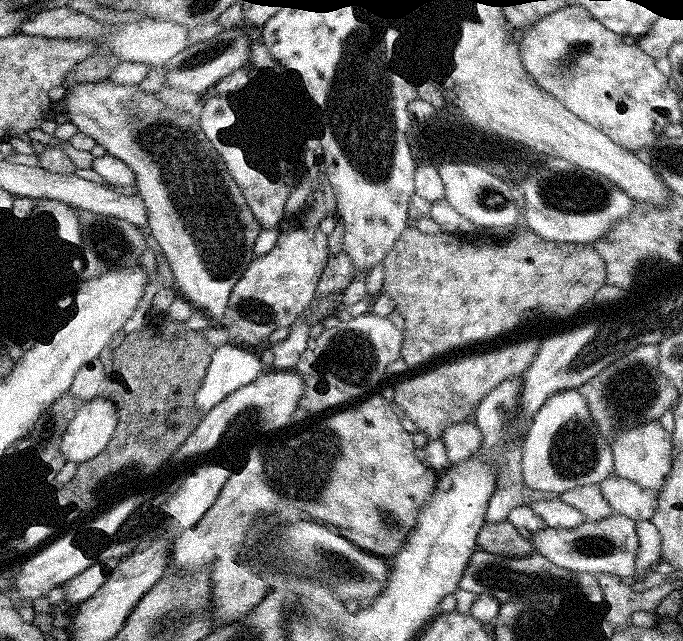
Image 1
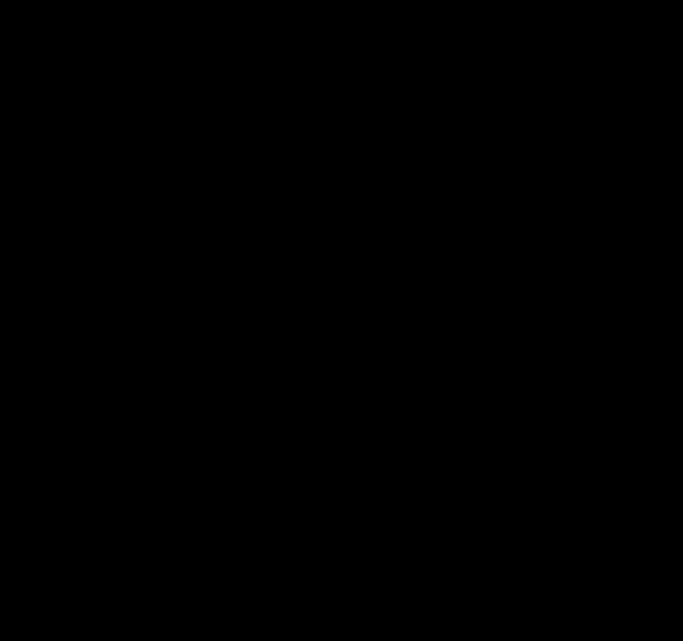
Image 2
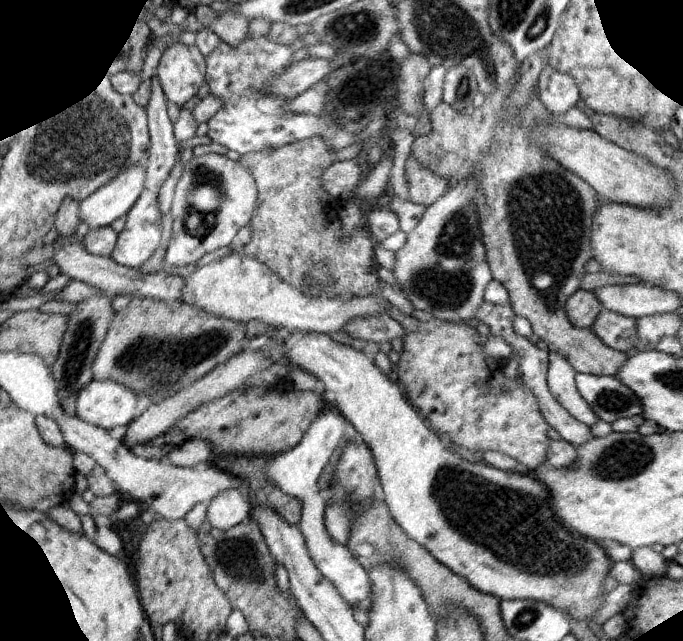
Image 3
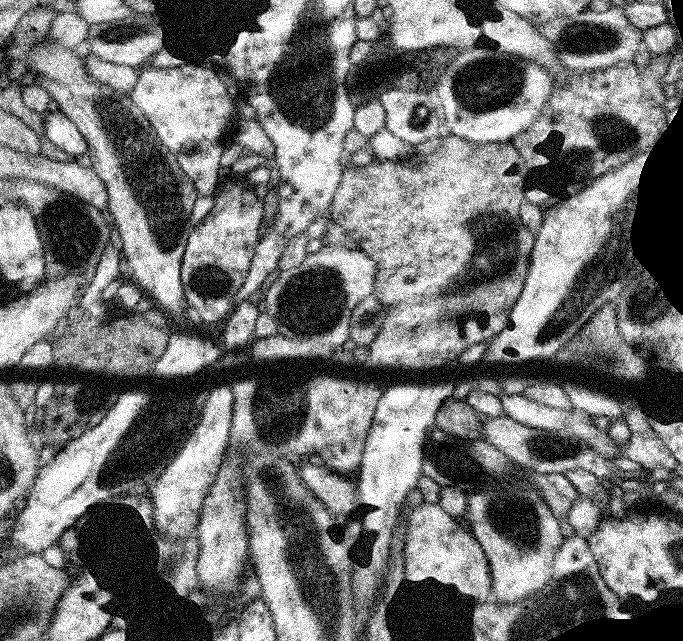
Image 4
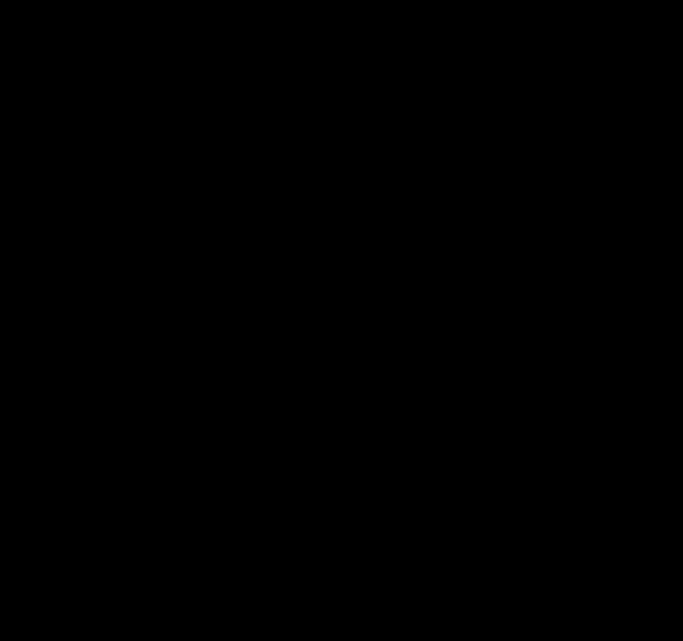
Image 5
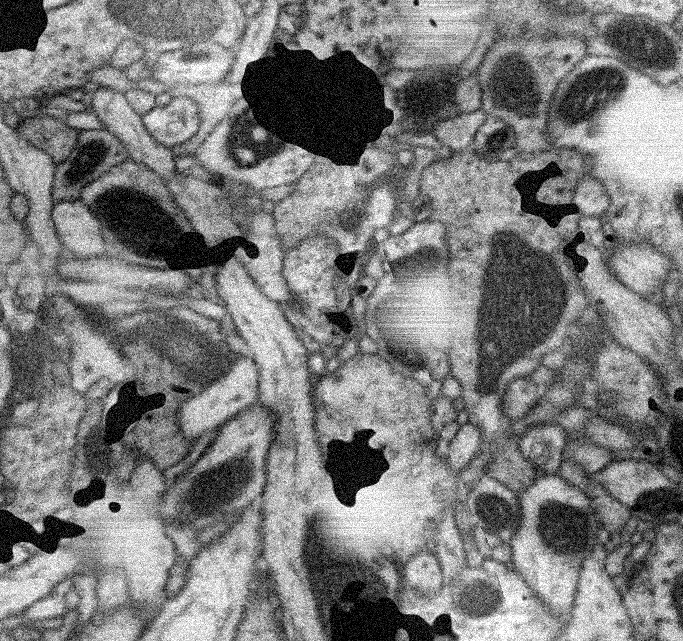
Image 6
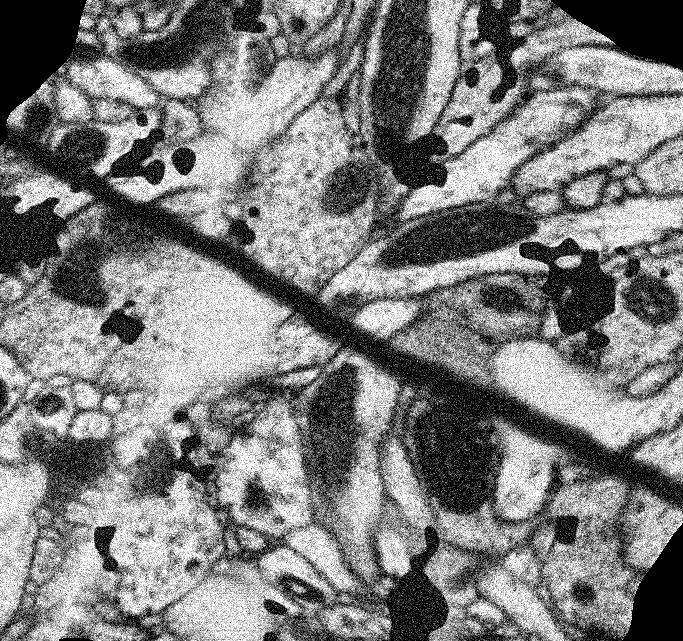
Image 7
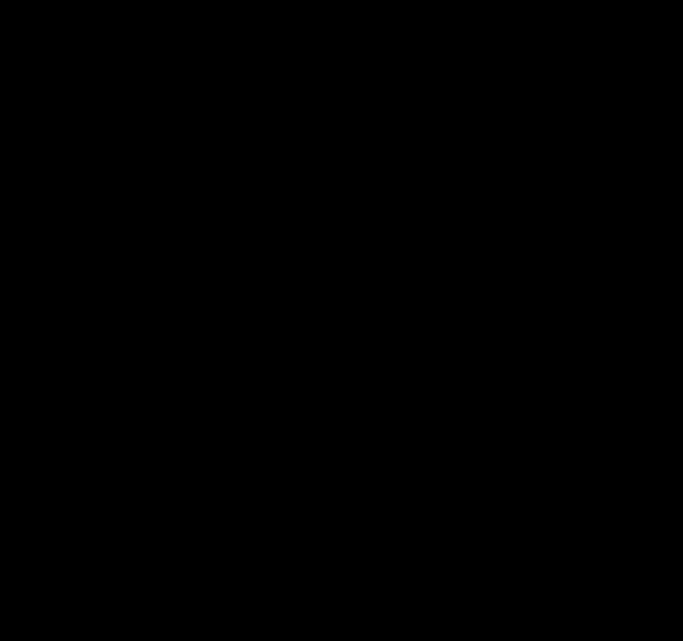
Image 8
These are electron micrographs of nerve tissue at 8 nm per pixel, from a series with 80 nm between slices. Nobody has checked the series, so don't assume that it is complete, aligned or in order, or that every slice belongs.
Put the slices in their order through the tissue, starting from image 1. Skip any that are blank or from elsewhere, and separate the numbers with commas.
1, 4, 7, 6, 3

